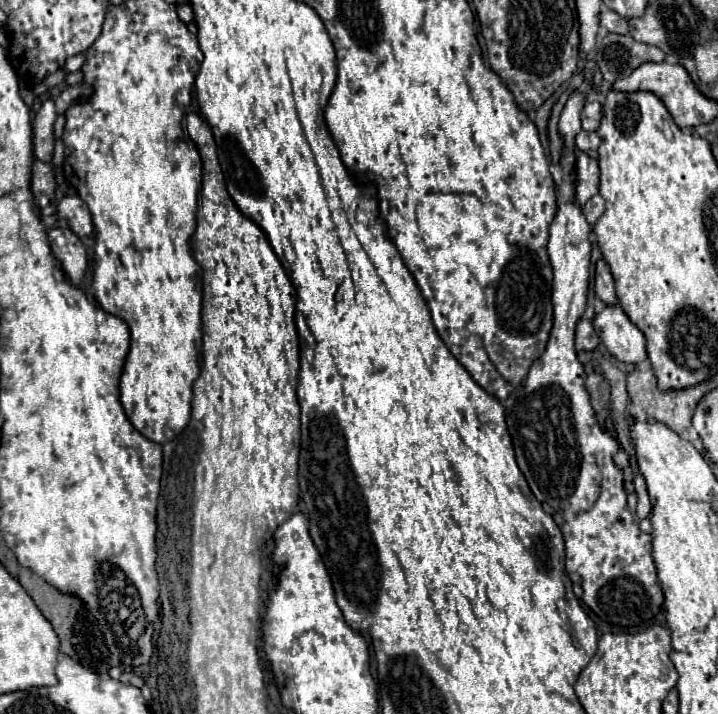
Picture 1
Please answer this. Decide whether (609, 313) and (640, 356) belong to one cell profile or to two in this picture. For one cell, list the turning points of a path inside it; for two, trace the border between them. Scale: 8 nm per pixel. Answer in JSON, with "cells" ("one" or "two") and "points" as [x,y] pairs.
{"cells":"one","points":[[616,350]]}

